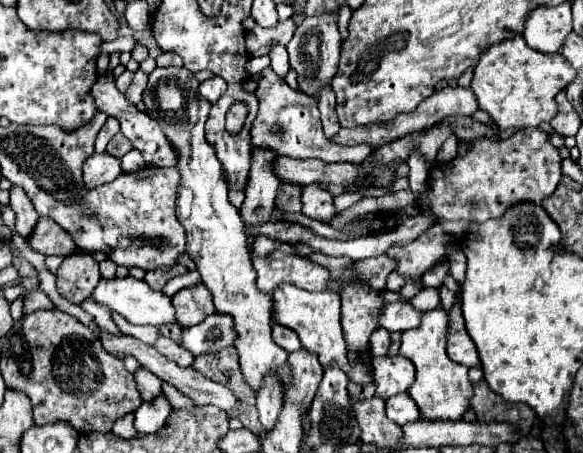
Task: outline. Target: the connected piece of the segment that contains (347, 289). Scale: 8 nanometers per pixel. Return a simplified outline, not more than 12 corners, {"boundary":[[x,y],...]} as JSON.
{"boundary":[[293,245],[295,255],[341,283],[341,323],[349,363],[369,353],[387,305],[385,291],[355,273],[353,259]]}

